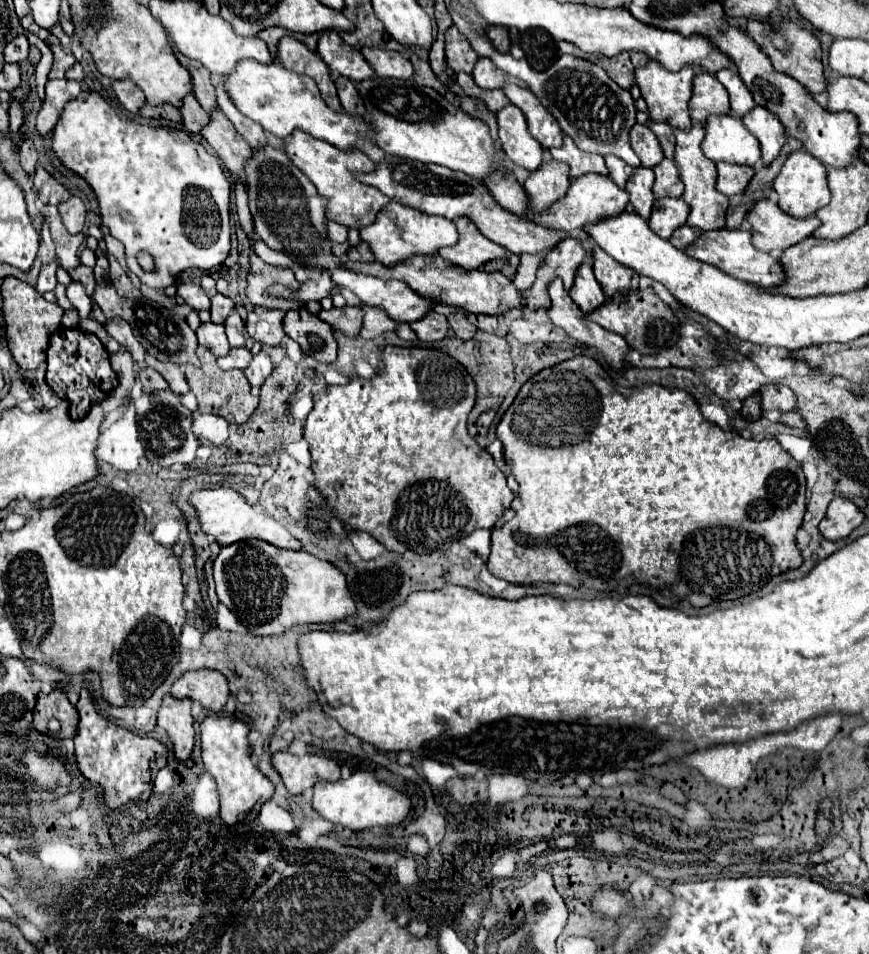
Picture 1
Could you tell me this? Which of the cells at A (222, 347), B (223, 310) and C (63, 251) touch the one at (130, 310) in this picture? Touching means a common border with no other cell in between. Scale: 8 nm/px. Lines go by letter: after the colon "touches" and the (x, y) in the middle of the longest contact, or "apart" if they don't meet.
A: touches (196, 339)
B: apart
C: apart

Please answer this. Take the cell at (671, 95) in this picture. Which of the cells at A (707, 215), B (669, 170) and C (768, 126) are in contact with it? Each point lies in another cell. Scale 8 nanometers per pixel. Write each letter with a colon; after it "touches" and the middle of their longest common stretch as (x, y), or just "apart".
A: touches (683, 129)
B: apart
C: apart

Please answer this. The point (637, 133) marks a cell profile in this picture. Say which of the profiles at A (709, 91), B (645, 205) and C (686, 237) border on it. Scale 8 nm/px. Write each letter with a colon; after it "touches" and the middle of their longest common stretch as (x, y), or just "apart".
A: apart
B: touches (647, 166)
C: apart

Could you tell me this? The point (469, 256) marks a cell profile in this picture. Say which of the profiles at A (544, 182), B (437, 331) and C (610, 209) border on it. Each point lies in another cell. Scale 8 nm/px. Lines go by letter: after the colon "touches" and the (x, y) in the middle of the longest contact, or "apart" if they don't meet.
A: apart
B: apart
C: apart

